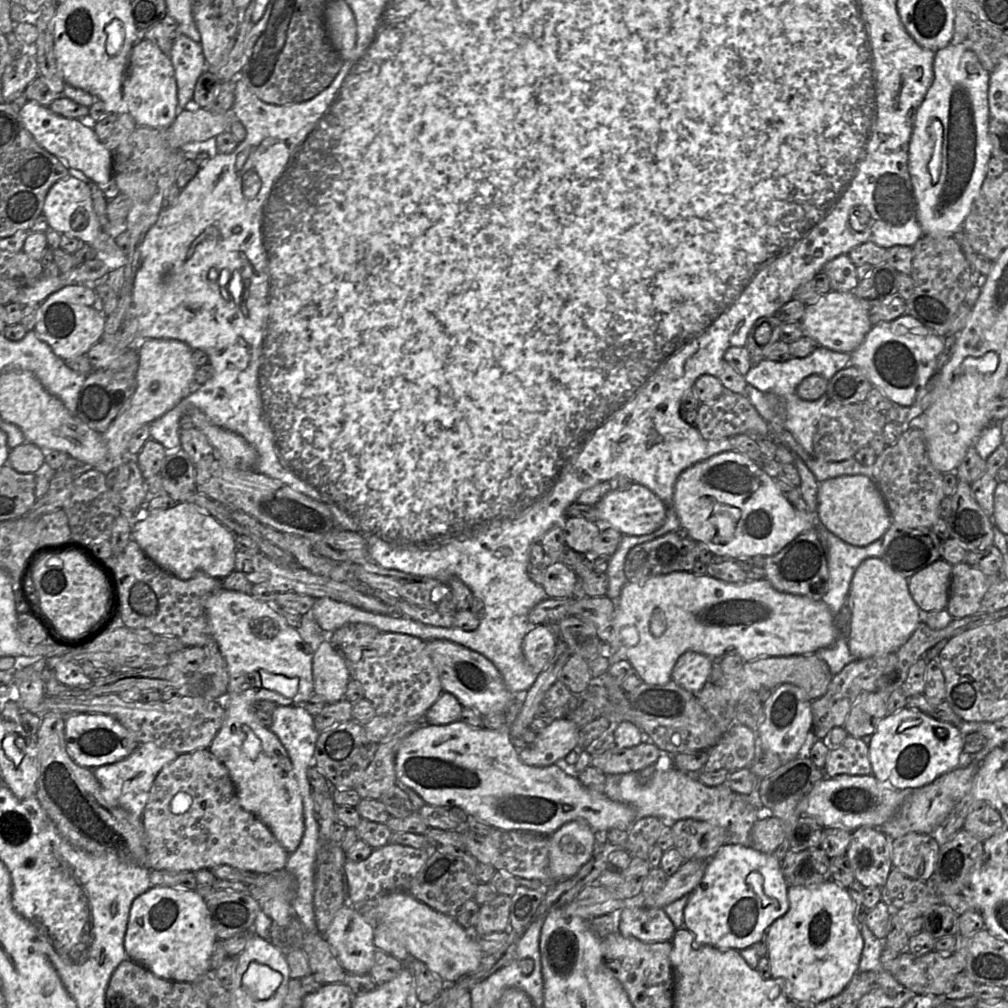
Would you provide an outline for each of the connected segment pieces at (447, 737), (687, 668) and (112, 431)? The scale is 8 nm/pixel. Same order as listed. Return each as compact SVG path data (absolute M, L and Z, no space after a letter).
M515 698L506 710L505 724L497 730L470 727L460 721L447 725L422 724L405 737L398 747L395 759L398 781L415 791L427 804L446 808L460 807L468 815L495 829L522 830L550 836L569 821L583 820L594 831L628 831L636 820L635 811L629 805L612 801L604 793L588 789L576 776L567 775L554 764L538 767L521 762L509 734L509 727L519 714L521 706L521 698Z
M686 651L677 659L672 680L683 689L697 694L709 679L713 659L694 651Z
M147 339L137 345L139 364L136 372L136 389L130 401L118 417L102 433L109 459L121 461L128 456L128 443L132 435L143 425L150 425L167 411L173 409L194 388L196 367L192 362L192 348L174 339Z

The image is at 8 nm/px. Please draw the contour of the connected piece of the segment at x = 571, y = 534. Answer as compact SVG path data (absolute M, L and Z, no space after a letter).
M566 517L562 530L566 546L580 554L591 555L593 542L601 531L601 524L584 518Z

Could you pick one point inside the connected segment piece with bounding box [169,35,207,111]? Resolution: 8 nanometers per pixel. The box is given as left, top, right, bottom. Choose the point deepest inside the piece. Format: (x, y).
(187, 57)

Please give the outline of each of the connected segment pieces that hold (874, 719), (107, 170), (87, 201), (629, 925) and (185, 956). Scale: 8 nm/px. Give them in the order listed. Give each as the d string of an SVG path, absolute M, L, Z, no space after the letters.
M875 691L861 697L852 706L843 727L855 738L872 736L879 721L887 715L886 697Z
M27 101L19 110L19 117L36 143L69 168L81 171L97 185L112 181L113 152L107 150L97 138L91 122L59 116L35 101Z
M67 176L57 181L49 190L43 205L42 215L45 216L51 230L66 234L92 245L100 236L100 225L93 208L90 183L74 176Z
M627 903L617 915L617 931L646 943L671 941L676 928L662 908Z
M151 887L130 905L123 937L126 959L141 964L159 978L192 983L207 974L216 941L205 900L195 890Z

